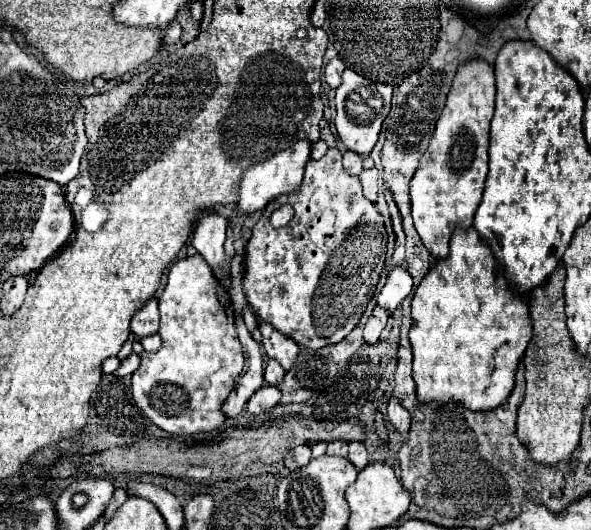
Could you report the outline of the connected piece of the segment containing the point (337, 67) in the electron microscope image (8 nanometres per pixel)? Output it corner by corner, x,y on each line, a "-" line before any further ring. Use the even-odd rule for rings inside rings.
331,59
327,65
325,65
325,81
329,87
337,89
341,85
341,73
343,73
345,65
341,59

